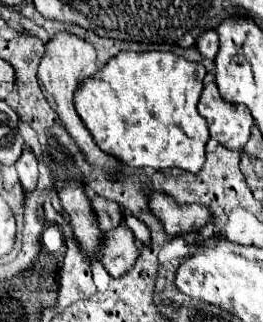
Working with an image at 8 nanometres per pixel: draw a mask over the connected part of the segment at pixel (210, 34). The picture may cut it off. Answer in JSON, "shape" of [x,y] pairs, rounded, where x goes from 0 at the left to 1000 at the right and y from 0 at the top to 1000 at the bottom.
{"shape":[[[779,96],[757,121],[749,121],[749,152],[772,177],[787,183],[817,183],[825,152],[833,152],[833,115],[817,96]]]}

